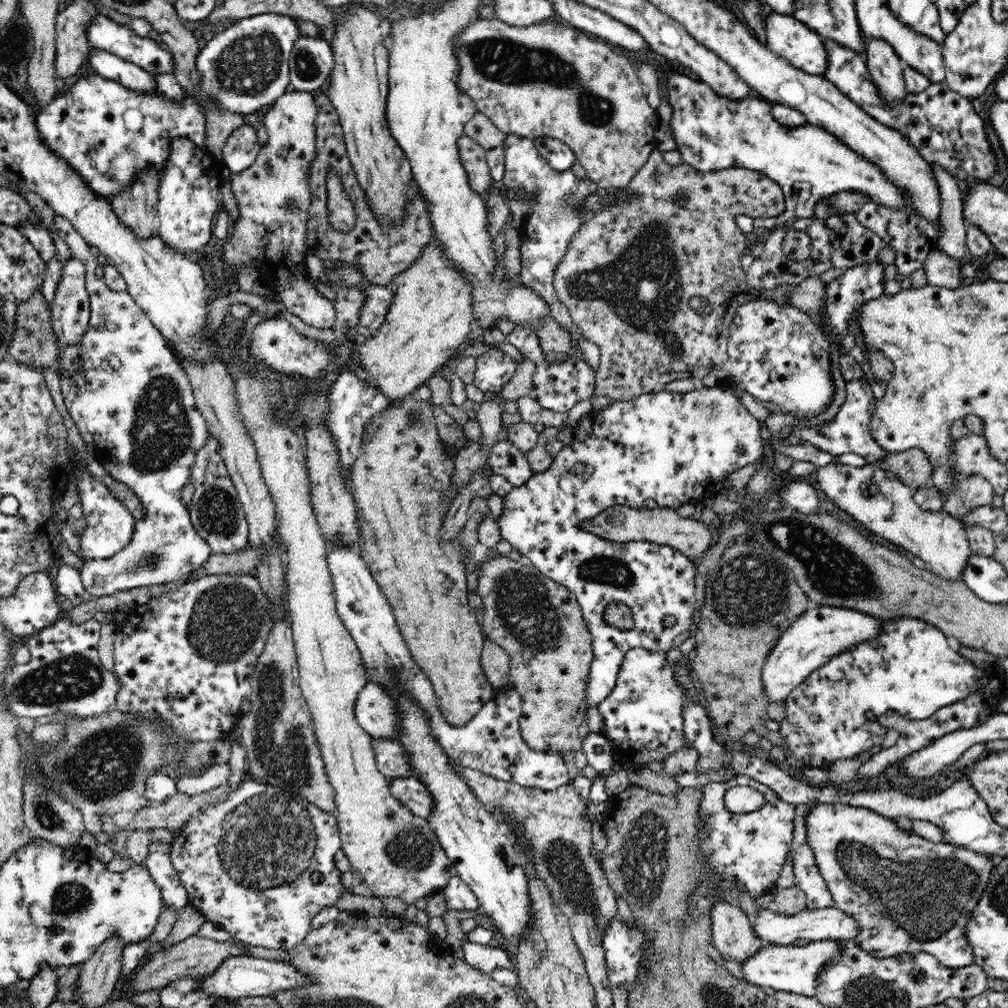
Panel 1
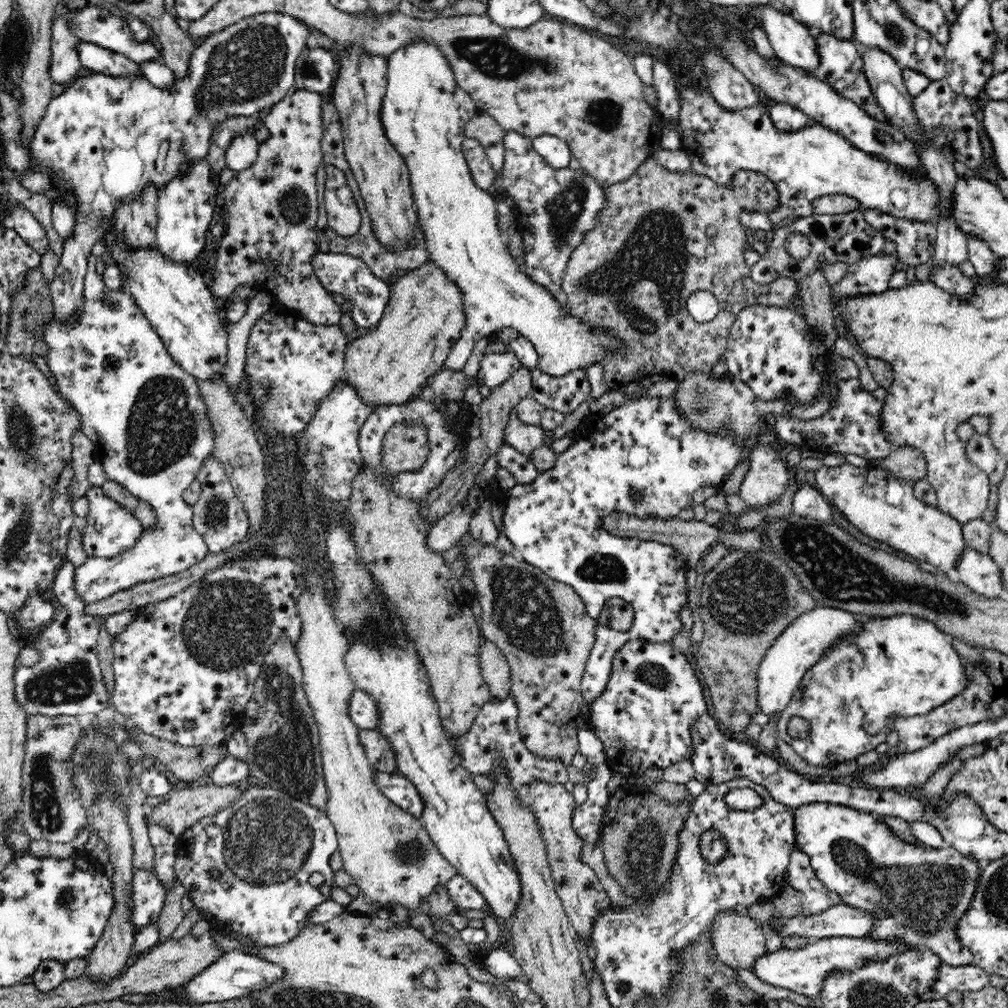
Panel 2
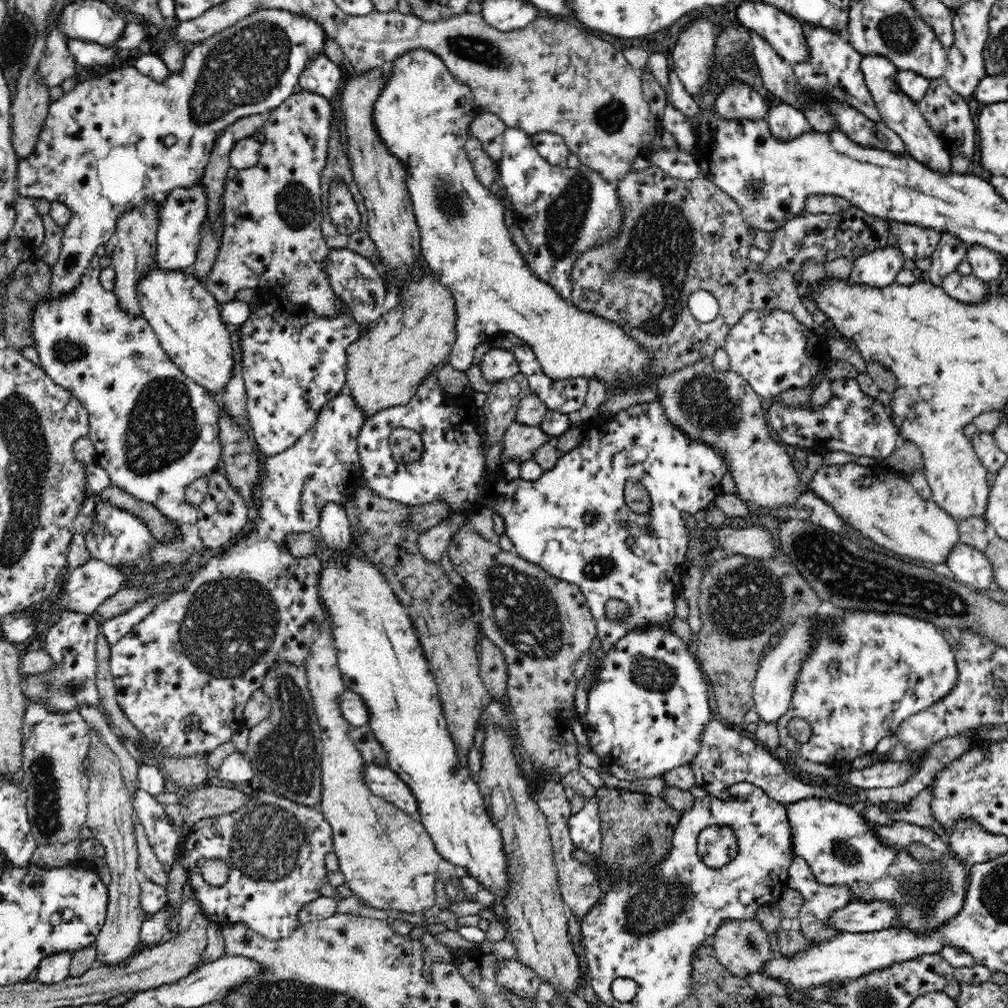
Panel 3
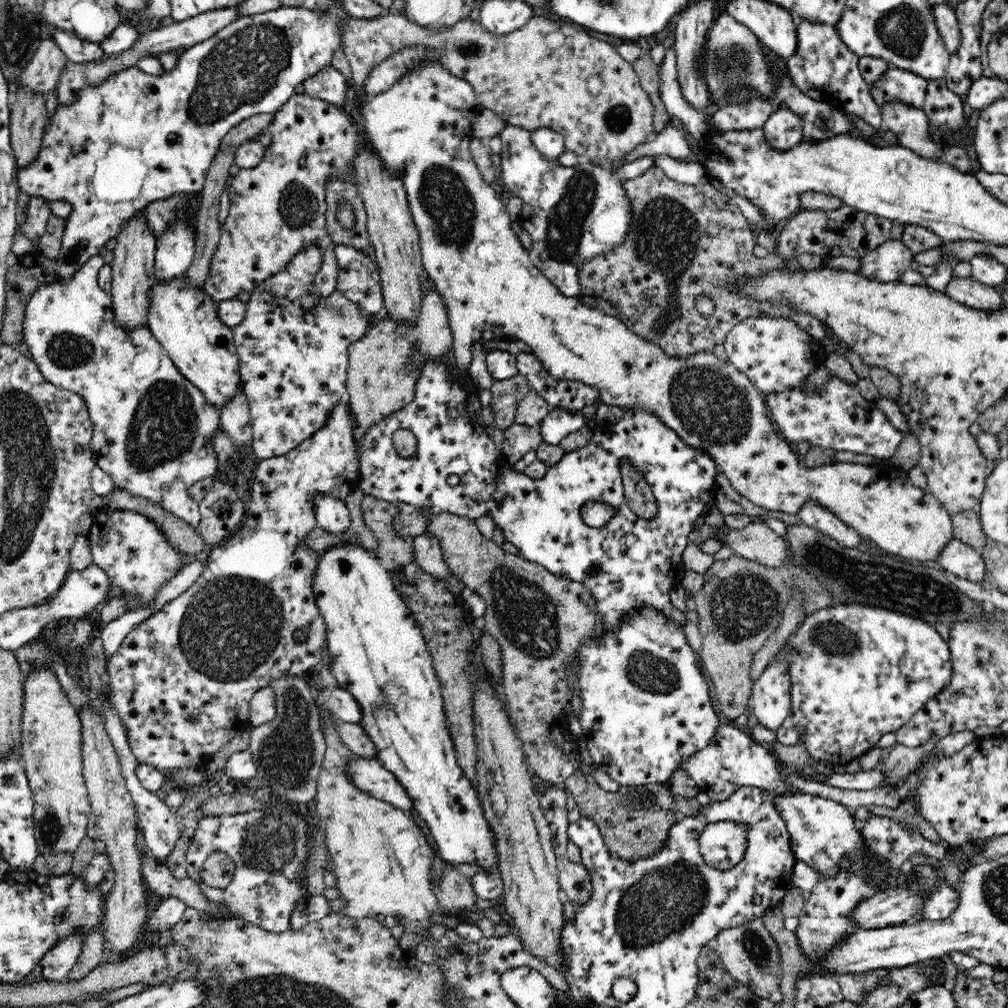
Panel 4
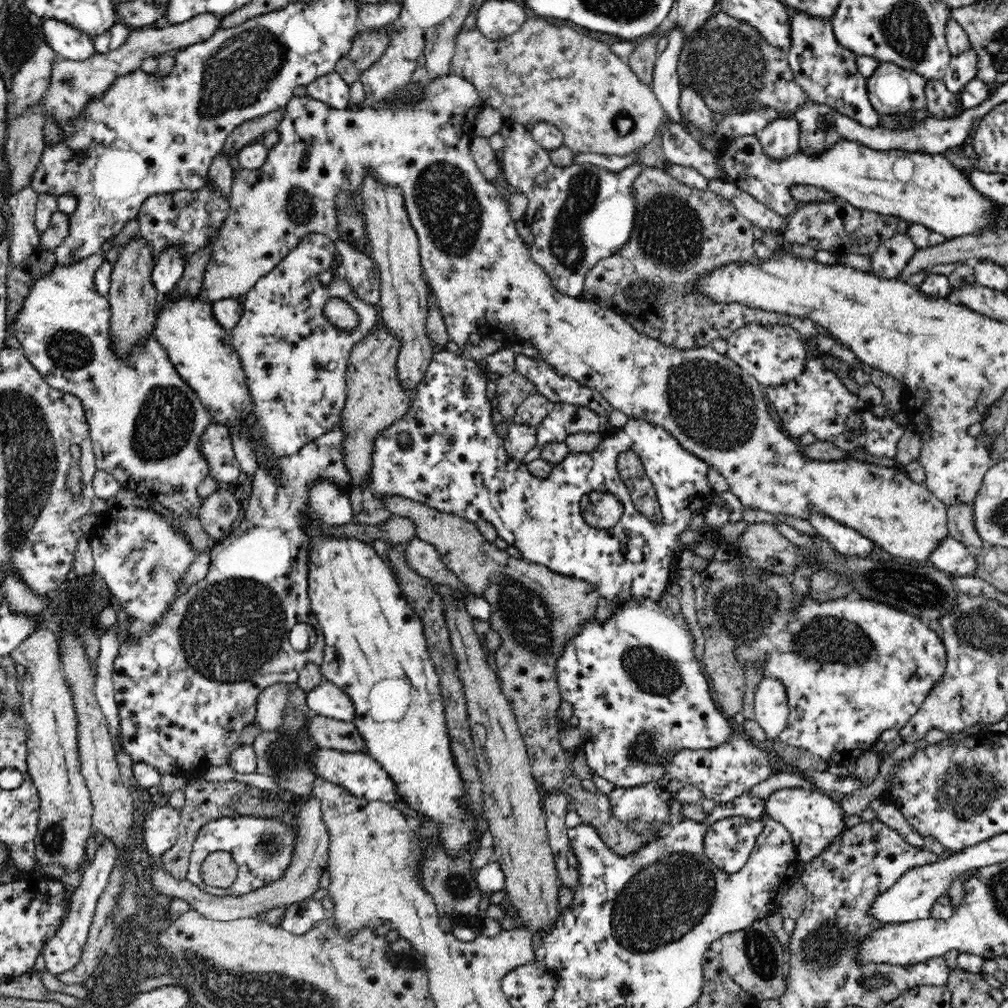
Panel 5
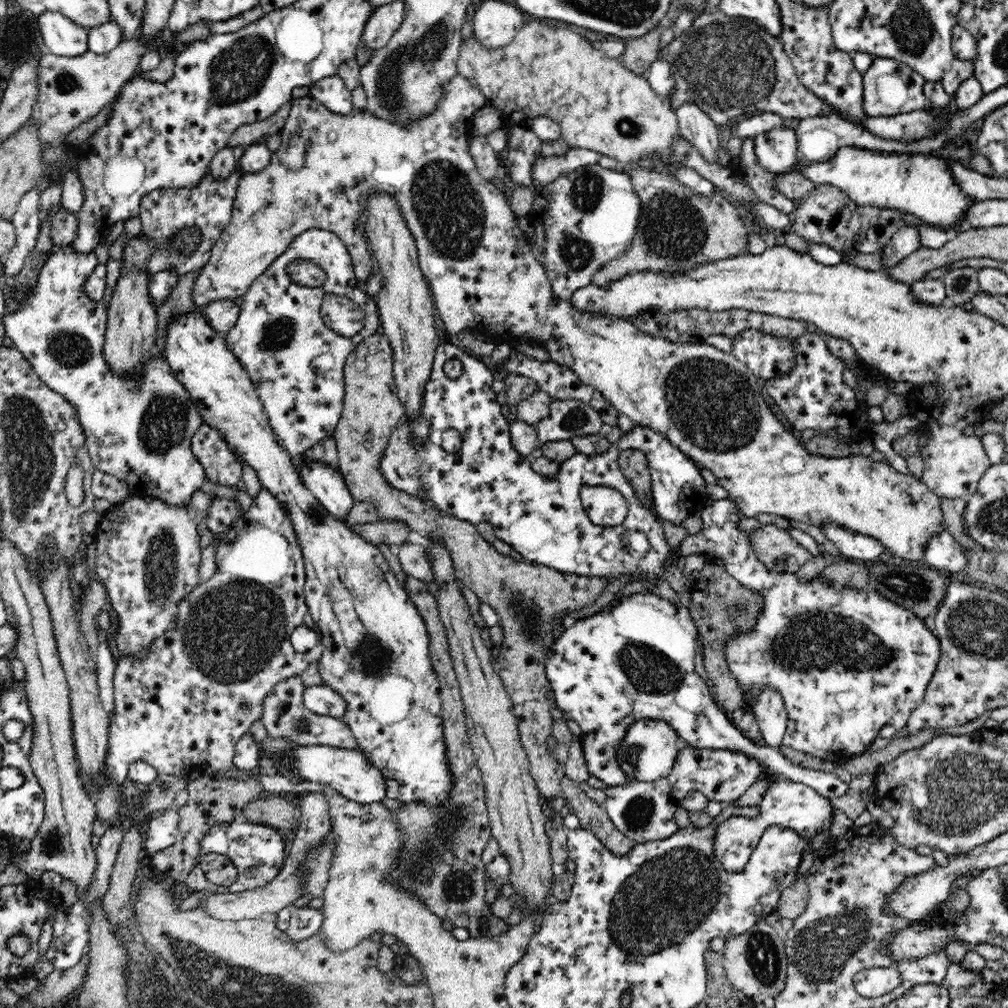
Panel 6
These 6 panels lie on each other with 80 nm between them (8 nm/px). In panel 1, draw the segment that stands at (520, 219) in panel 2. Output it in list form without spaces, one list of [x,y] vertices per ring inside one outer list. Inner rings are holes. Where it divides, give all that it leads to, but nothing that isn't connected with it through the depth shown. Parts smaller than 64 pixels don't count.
[[[507,135],[502,144],[505,154],[505,173],[499,187],[514,190],[516,195],[524,196],[531,194],[533,200],[531,204],[531,214],[518,230],[521,238],[521,268],[519,283],[530,288],[548,303],[552,317],[562,327],[568,331],[572,337],[572,343],[579,350],[578,355],[586,361],[594,370],[600,367],[600,350],[593,342],[583,337],[583,334],[573,324],[572,317],[564,303],[558,299],[554,291],[554,278],[556,268],[563,262],[564,256],[572,243],[574,236],[587,221],[586,200],[593,194],[588,187],[588,179],[580,179],[571,169],[557,171],[539,153],[533,140],[518,135]]]

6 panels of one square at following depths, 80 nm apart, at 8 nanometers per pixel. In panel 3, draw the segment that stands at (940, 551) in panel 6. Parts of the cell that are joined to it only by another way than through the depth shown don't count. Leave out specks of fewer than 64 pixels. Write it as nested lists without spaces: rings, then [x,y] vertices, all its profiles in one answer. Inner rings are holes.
[[[960,543],[951,550],[947,556],[946,565],[955,574],[960,583],[968,585],[972,589],[994,589],[991,560],[986,558],[984,552],[976,550],[970,545]]]

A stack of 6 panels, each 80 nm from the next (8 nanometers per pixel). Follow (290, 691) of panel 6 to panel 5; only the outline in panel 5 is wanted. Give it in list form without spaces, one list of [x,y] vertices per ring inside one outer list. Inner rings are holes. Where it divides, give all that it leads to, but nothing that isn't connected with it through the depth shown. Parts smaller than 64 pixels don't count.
[[[276,683],[262,690],[257,699],[257,714],[254,724],[260,725],[262,731],[278,731],[285,724],[285,709],[289,698],[288,683]],[[316,715],[308,722],[308,735],[318,747],[366,753],[367,747],[354,722]]]

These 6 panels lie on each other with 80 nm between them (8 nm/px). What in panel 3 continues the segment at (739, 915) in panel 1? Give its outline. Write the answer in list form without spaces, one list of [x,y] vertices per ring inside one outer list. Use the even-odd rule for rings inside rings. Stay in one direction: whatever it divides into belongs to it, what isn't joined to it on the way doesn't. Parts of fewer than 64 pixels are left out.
[[[754,918],[748,920],[726,920],[718,926],[718,930],[713,934],[715,950],[718,960],[736,977],[745,979],[751,974],[764,975],[764,964],[772,960],[772,949],[770,948],[773,937],[768,937],[765,928]]]

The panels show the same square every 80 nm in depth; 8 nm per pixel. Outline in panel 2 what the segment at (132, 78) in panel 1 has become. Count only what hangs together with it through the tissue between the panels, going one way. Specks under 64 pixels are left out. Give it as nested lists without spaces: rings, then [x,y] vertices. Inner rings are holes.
[[[84,41],[77,44],[77,51],[81,66],[93,73],[124,77],[136,74],[144,77],[139,71],[139,64],[120,53]]]

